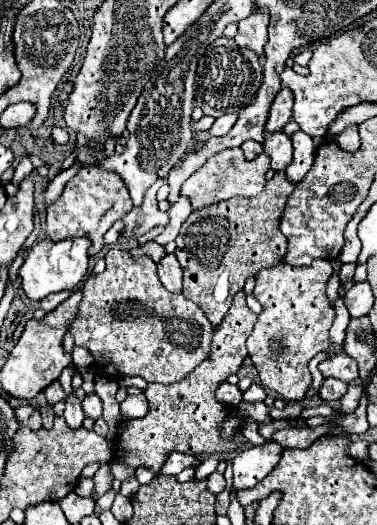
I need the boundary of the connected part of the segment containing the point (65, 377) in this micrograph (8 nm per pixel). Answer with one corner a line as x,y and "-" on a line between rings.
67,366
63,372
61,372
61,376
59,376
59,382
61,382
61,386
63,386
63,390
65,390
65,394
69,396
69,394
73,394
73,386
71,386
71,378
73,378
73,372
77,370
77,366

